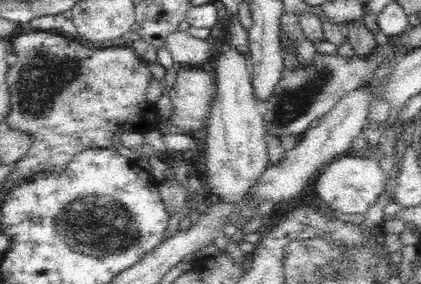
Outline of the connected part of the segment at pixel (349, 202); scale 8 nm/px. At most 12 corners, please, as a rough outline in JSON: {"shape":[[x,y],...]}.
{"shape":[[348,155],[314,180],[337,214],[367,213],[385,191],[376,159]]}

